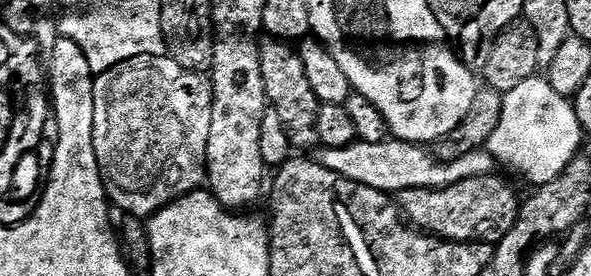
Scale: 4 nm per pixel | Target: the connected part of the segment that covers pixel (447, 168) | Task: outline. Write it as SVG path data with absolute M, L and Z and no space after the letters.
M386 139L387 141L356 140L354 145L318 150L318 164L324 165L345 179L356 181L363 187L371 187L383 195L398 195L404 189L443 189L446 185L461 183L470 177L480 177L483 173L495 173L497 162L490 153L483 149L473 151L469 155L461 155L461 159L440 161L430 148L419 143Z

